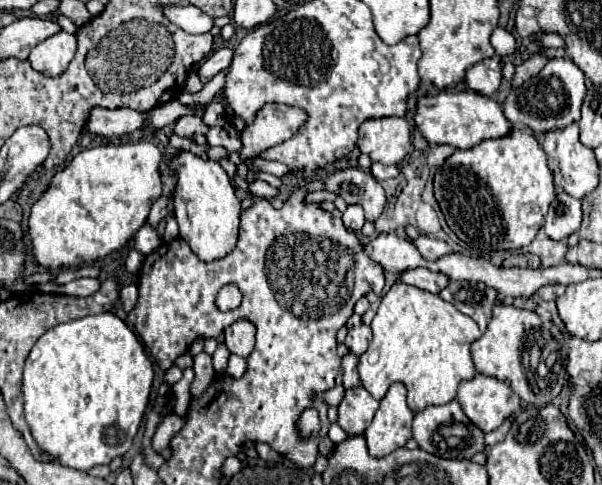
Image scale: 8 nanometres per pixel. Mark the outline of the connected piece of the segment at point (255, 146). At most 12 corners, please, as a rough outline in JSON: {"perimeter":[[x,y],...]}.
{"perimeter":[[266,104],[242,132],[240,156],[254,158],[306,122],[306,112]]}

